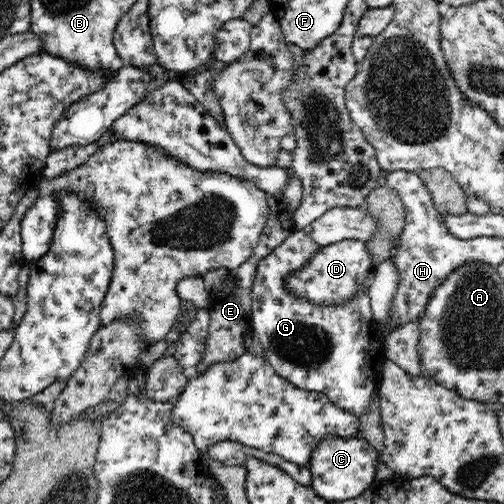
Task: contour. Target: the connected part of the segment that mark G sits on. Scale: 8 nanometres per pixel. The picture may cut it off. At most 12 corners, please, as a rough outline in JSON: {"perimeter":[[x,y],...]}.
{"perimeter":[[297,230],[259,260],[251,326],[296,388],[359,418],[387,360],[369,293],[298,299],[320,248]]}

